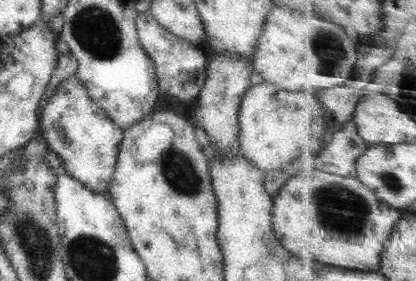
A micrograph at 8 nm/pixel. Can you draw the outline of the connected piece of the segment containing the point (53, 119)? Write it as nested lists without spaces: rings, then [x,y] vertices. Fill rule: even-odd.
[[[76,75],[61,81],[40,113],[40,131],[48,149],[61,159],[67,175],[93,191],[107,193],[115,171],[122,129],[87,95]]]

